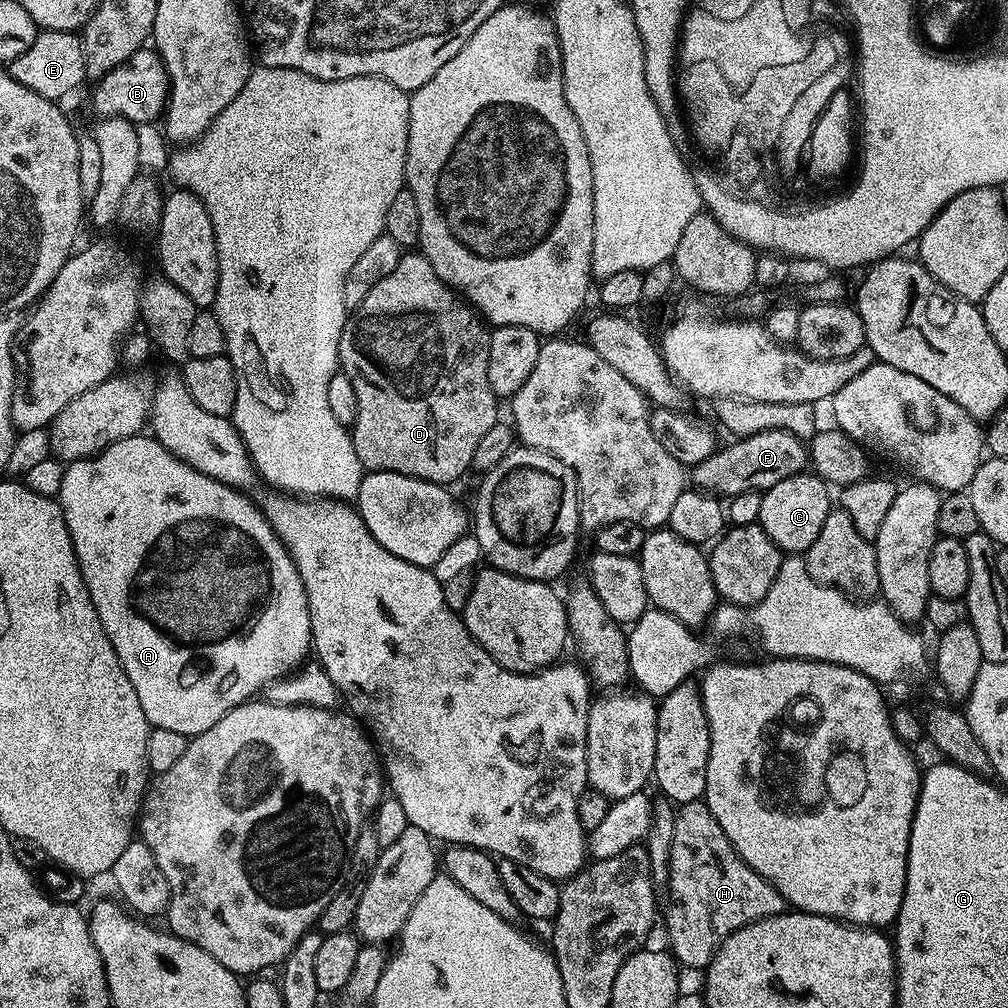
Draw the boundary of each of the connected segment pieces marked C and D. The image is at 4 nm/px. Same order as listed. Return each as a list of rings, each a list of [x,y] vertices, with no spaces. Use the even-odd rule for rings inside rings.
[[[801,474],[799,476],[782,478],[782,482],[763,489],[762,510],[760,511],[760,519],[758,521],[760,529],[779,546],[781,553],[807,553],[808,548],[814,546],[814,538],[818,538],[818,534],[822,530],[822,522],[826,522],[828,517],[830,511],[828,491],[830,491],[829,485],[815,474]]]
[[[412,250],[401,255],[398,266],[394,266],[394,270],[390,270],[390,274],[386,274],[386,278],[382,278],[382,282],[374,282],[374,286],[370,286],[370,294],[366,294],[366,298],[362,298],[360,305],[351,309],[350,315],[345,319],[340,339],[339,363],[339,367],[350,378],[350,383],[354,386],[354,394],[358,394],[358,414],[350,426],[350,435],[354,454],[358,454],[358,462],[362,462],[364,469],[368,472],[406,474],[410,478],[452,486],[452,483],[464,471],[472,468],[474,450],[478,450],[478,442],[482,442],[482,437],[498,423],[498,416],[496,416],[498,397],[490,386],[488,377],[489,335],[485,321],[477,315],[472,305],[453,292],[449,284],[442,282],[442,278],[438,278],[438,274],[434,274],[434,266],[430,266],[424,253],[419,250]]]

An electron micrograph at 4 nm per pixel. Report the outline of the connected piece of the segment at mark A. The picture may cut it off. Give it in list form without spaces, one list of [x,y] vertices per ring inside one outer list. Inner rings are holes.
[[[141,434],[122,442],[114,442],[95,456],[71,461],[64,469],[58,503],[72,539],[74,554],[78,558],[80,573],[86,582],[86,590],[152,728],[178,730],[178,734],[189,738],[202,734],[202,730],[210,730],[210,726],[214,726],[218,718],[222,718],[239,704],[249,703],[259,693],[256,692],[259,688],[260,691],[267,689],[272,681],[305,663],[307,656],[304,655],[307,652],[309,655],[312,648],[312,631],[302,578],[259,503],[255,499],[252,501],[241,489],[232,488],[194,470],[194,466],[170,454],[170,450],[166,450],[166,446],[162,446],[151,435]]]

